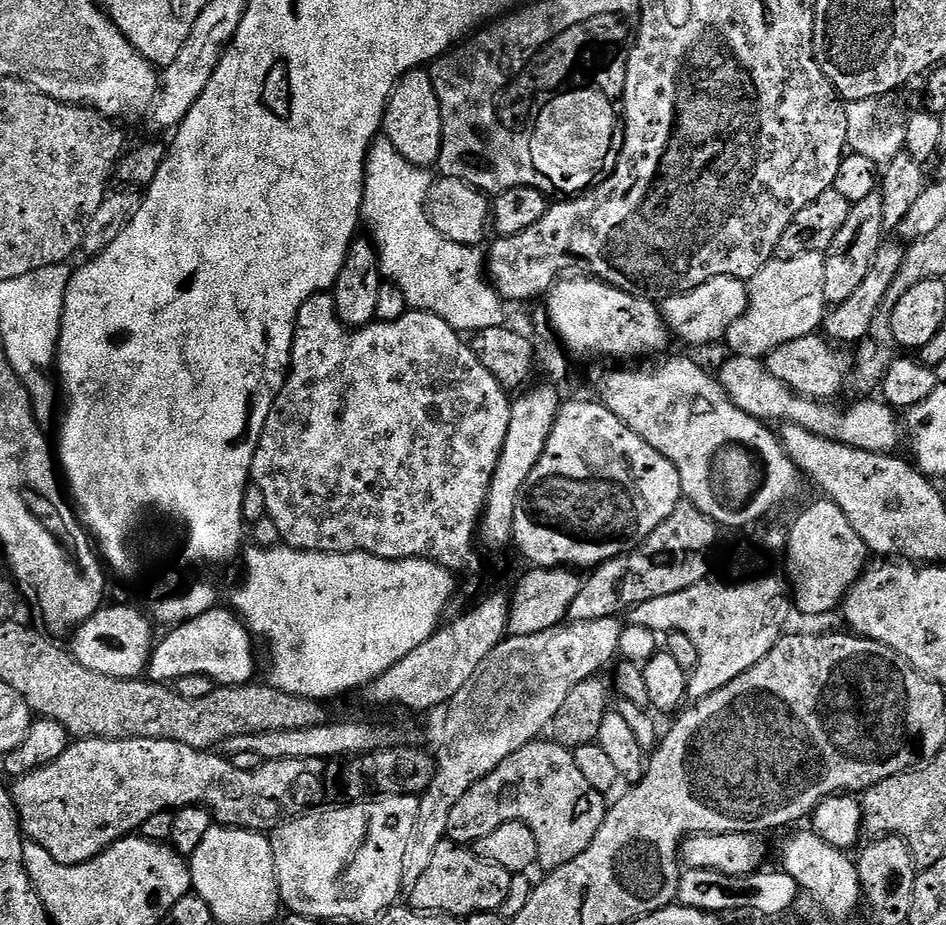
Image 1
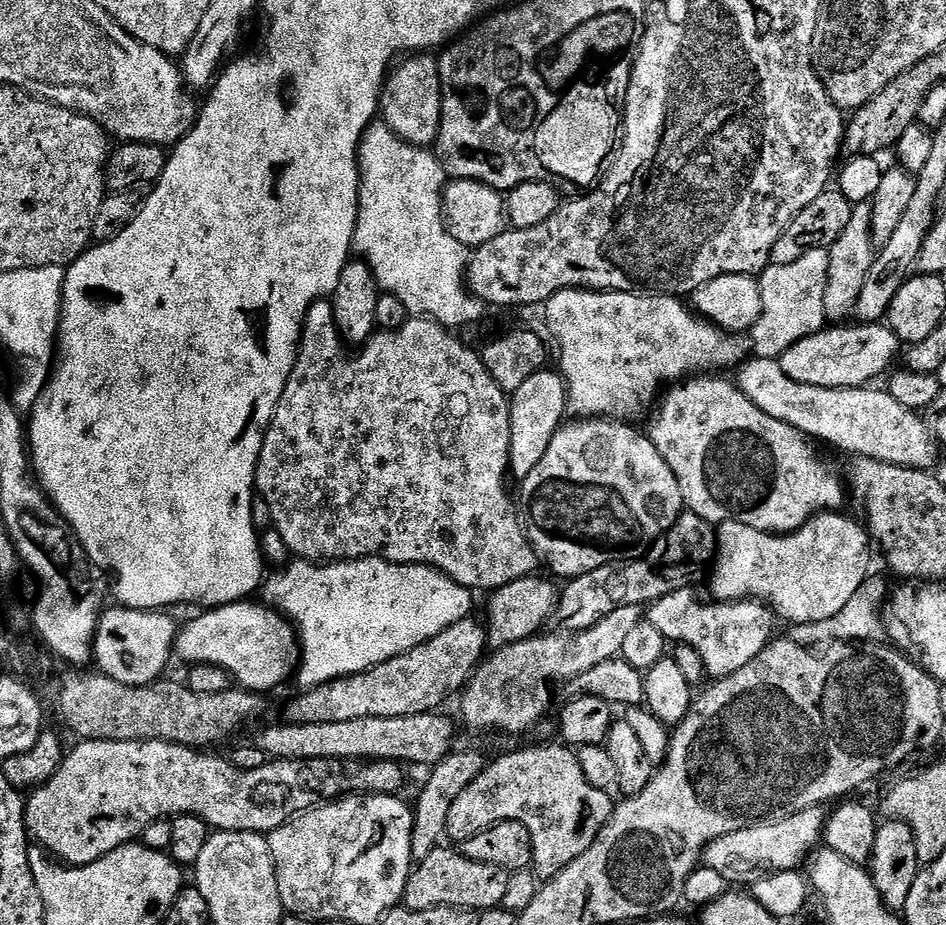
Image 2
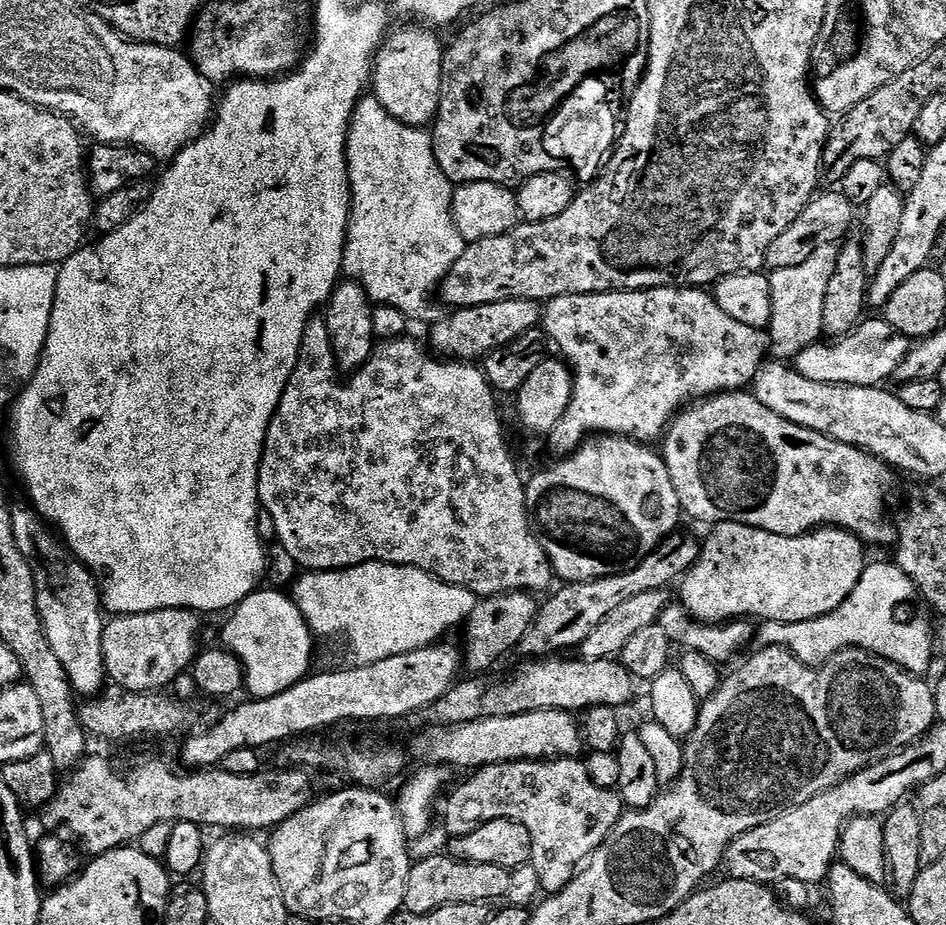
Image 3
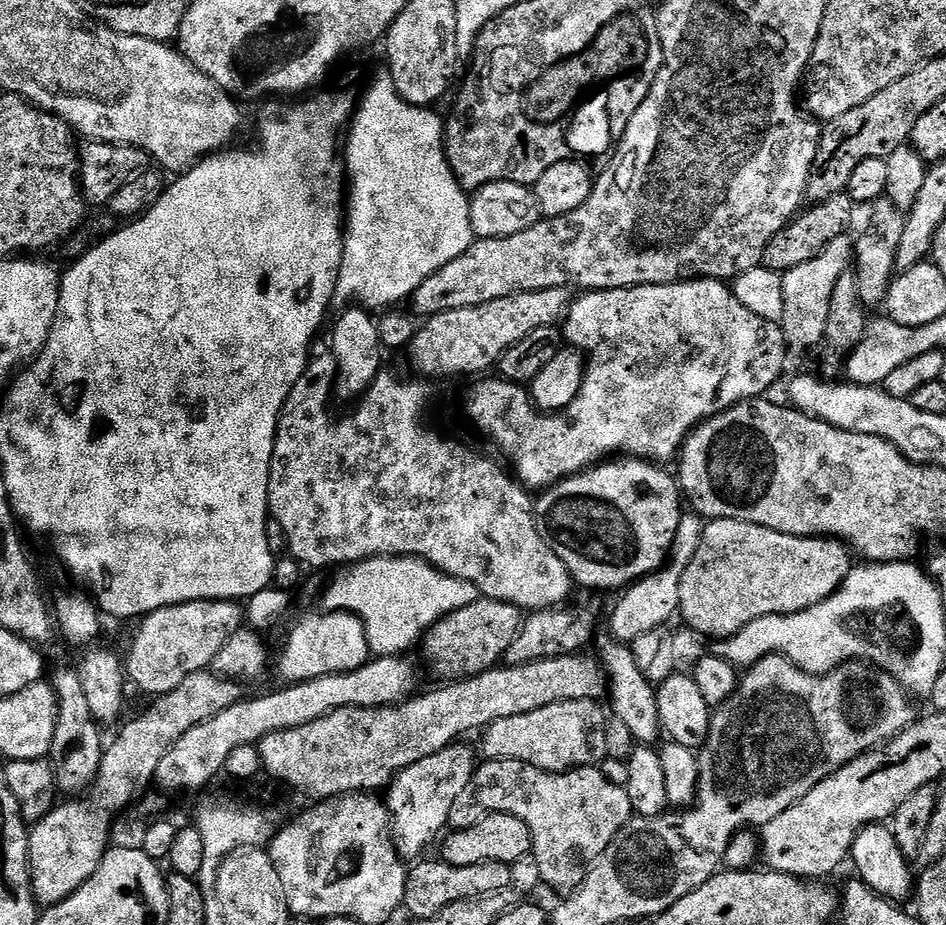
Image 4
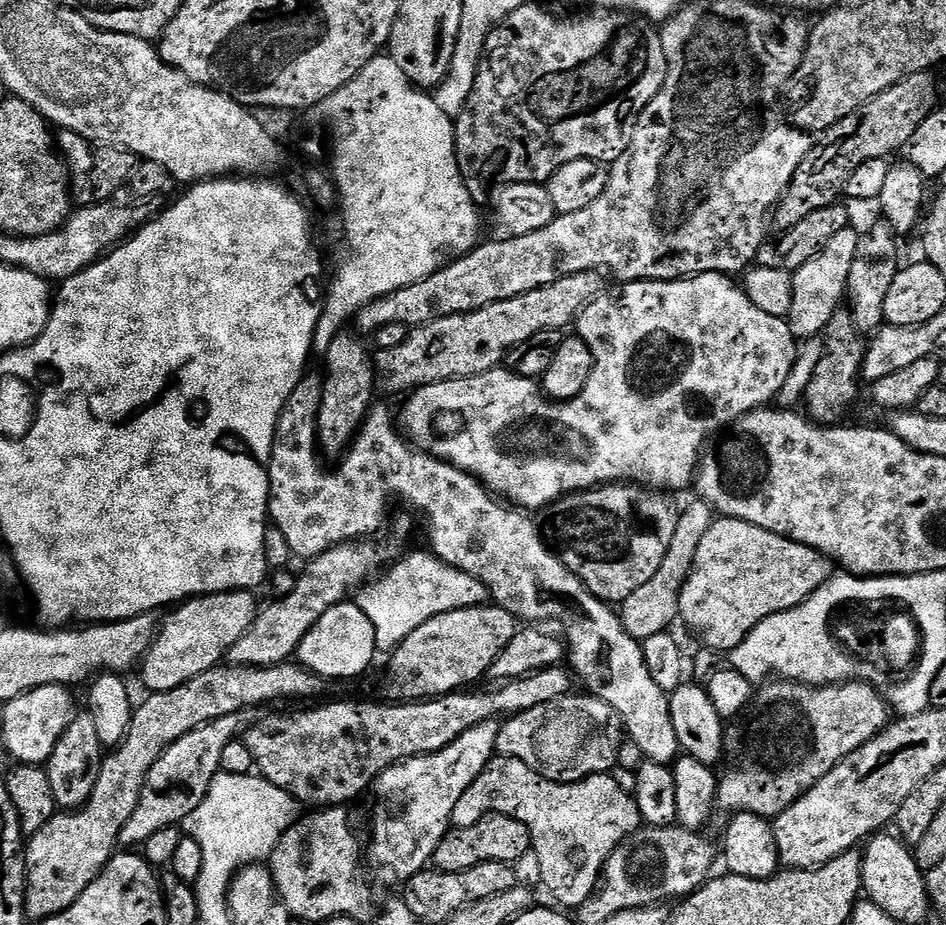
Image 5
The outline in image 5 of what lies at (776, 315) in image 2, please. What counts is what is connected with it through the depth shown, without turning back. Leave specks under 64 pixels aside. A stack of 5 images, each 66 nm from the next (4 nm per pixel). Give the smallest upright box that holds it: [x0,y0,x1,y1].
[786,227,861,341]

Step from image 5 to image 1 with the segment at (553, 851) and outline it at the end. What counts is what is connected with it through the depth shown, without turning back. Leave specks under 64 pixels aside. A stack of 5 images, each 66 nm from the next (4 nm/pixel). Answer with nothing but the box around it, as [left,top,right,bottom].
[447,739,604,873]

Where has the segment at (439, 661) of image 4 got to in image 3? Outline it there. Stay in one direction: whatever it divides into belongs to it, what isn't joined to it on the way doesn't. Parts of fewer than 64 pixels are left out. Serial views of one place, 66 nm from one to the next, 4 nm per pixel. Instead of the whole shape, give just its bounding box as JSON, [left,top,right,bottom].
[462,592,538,674]

